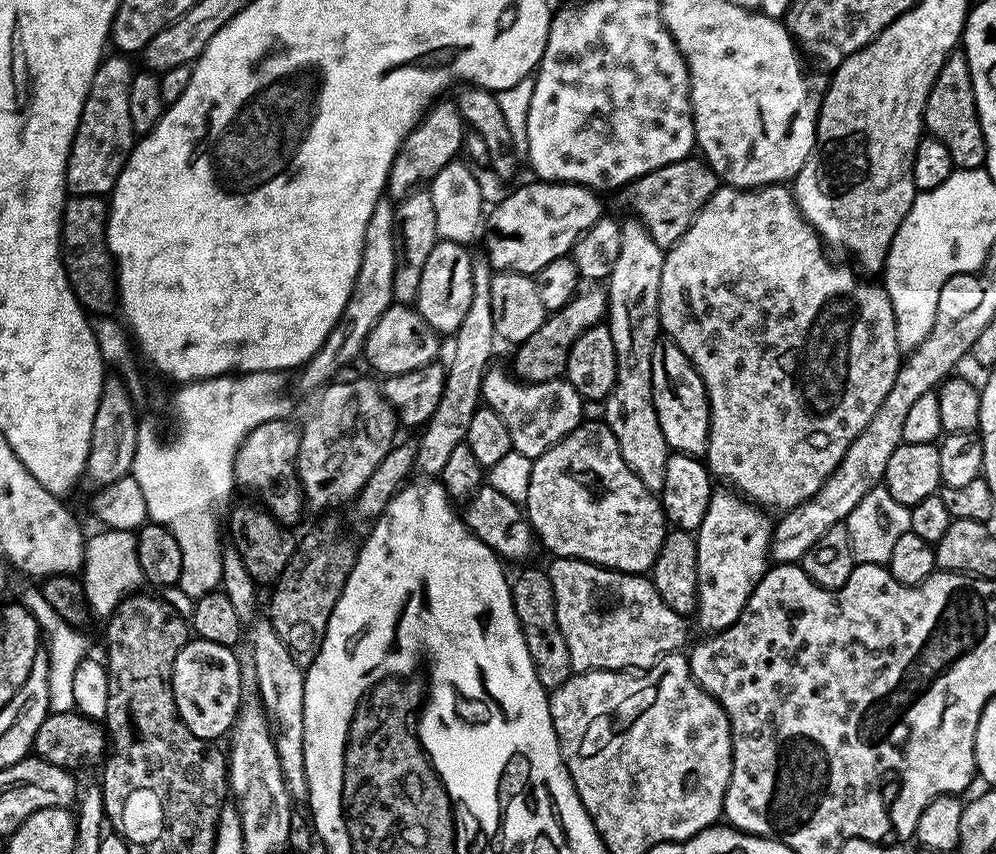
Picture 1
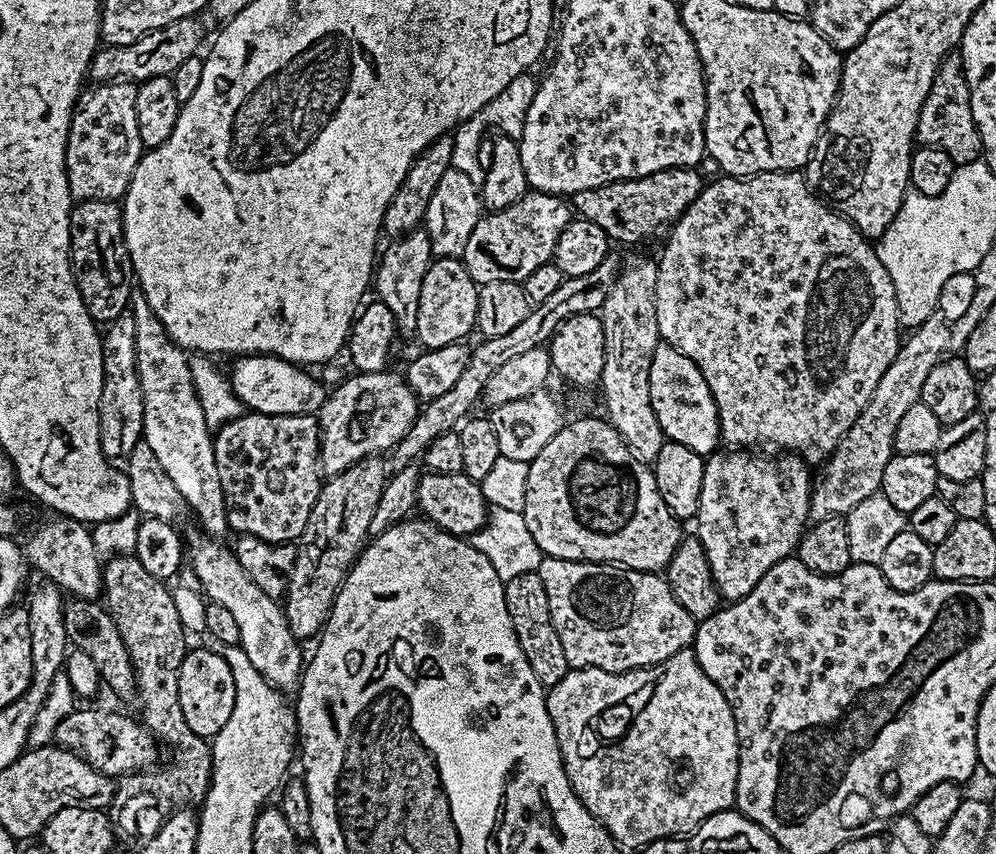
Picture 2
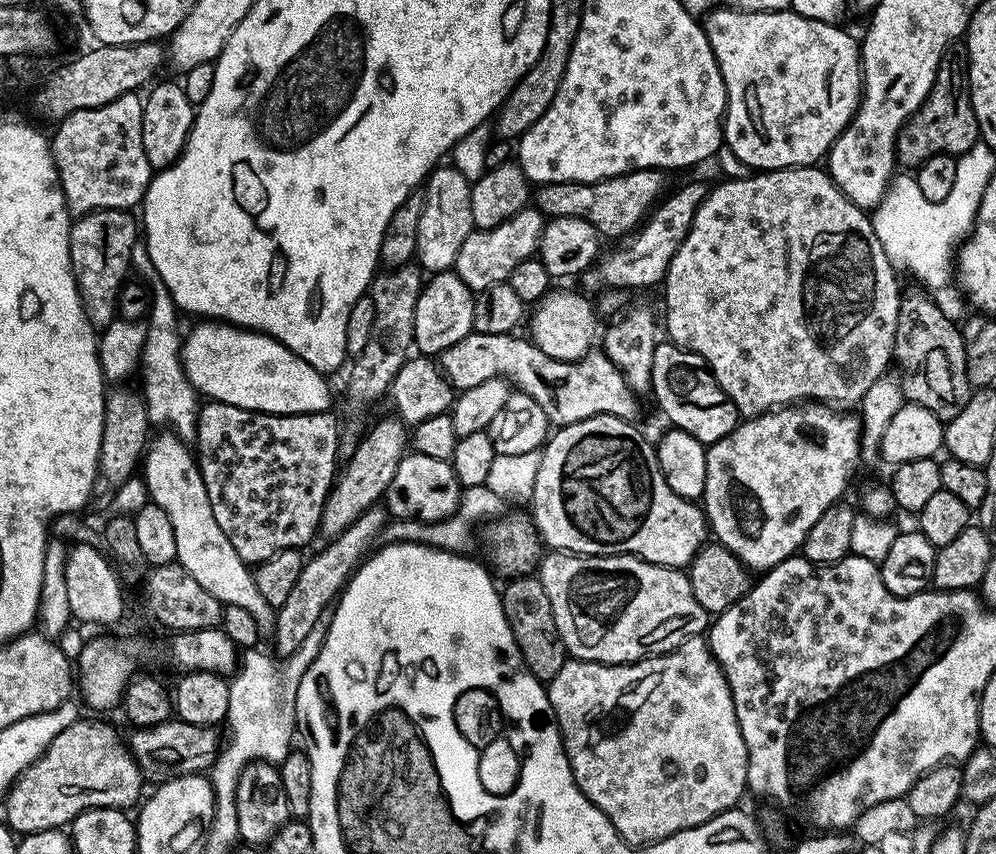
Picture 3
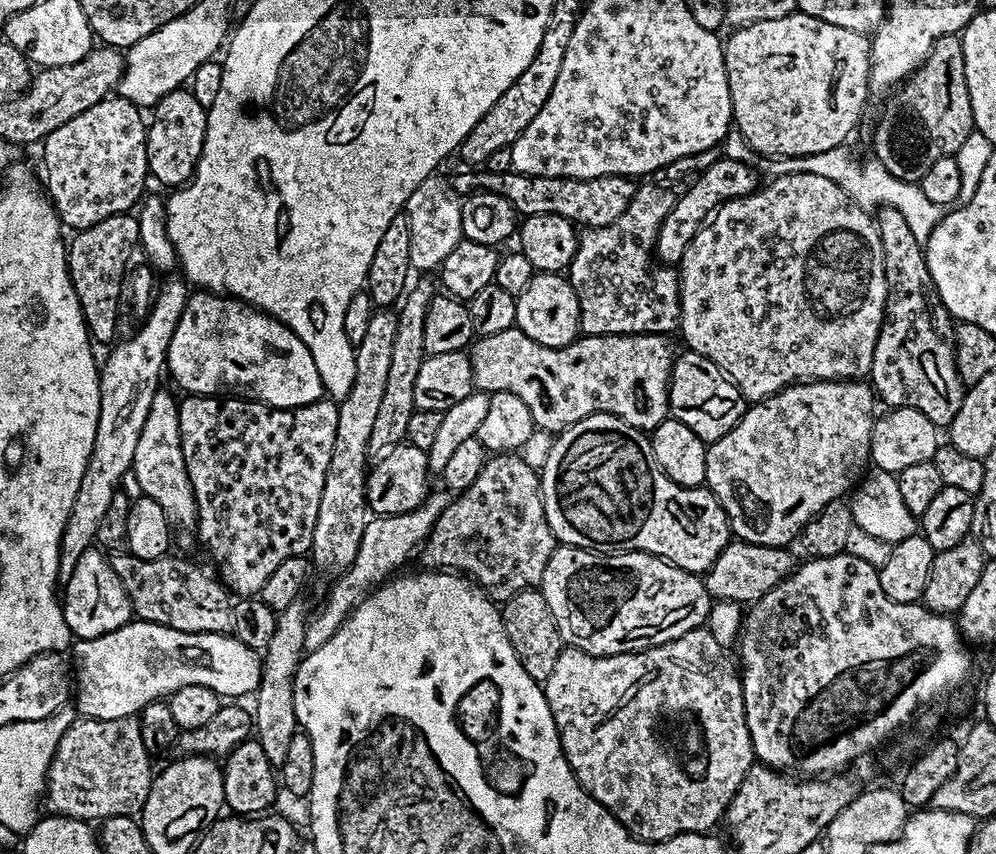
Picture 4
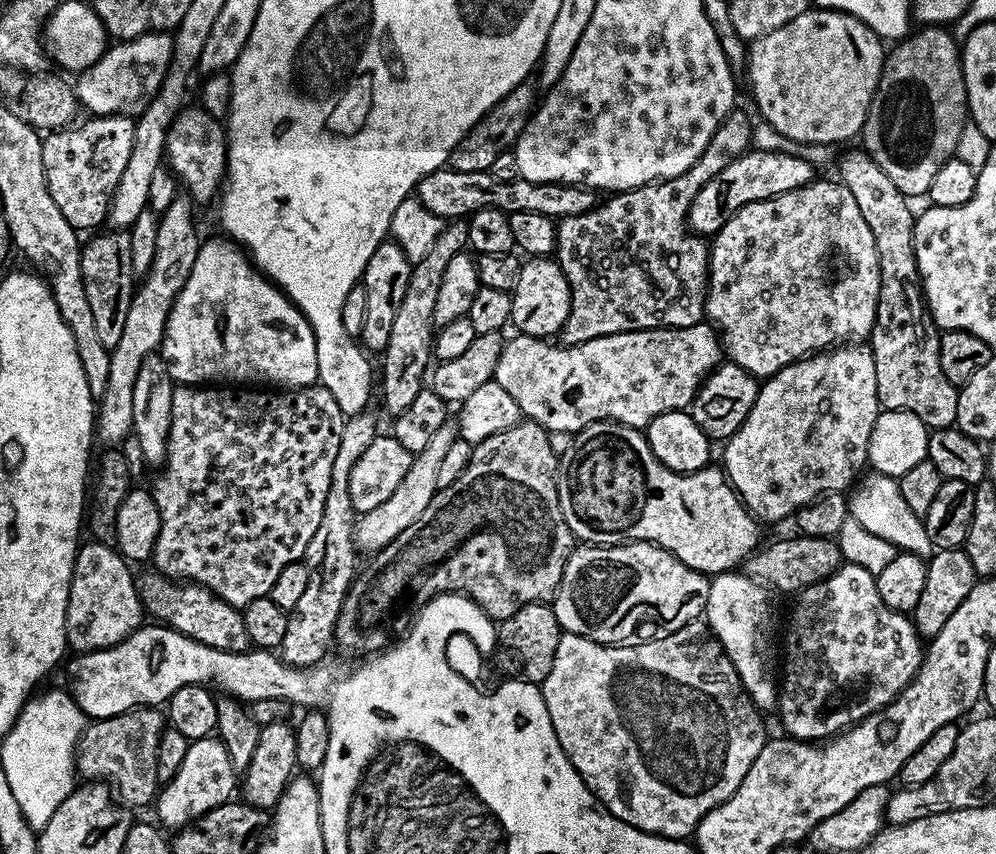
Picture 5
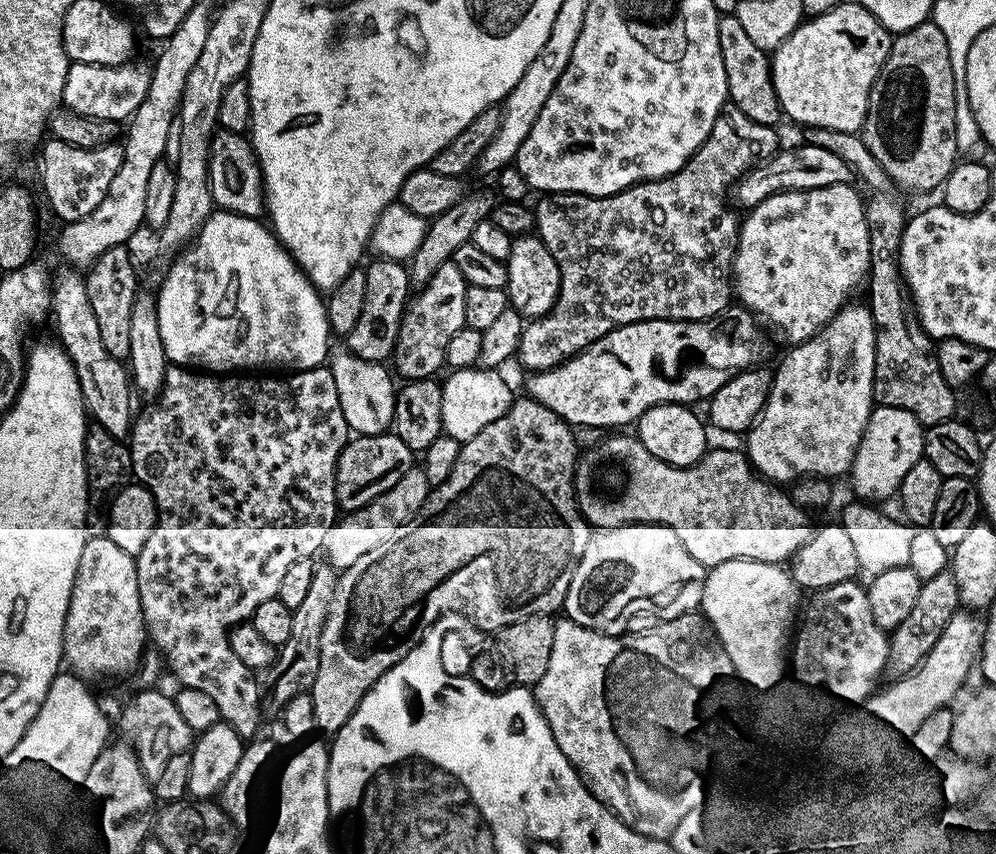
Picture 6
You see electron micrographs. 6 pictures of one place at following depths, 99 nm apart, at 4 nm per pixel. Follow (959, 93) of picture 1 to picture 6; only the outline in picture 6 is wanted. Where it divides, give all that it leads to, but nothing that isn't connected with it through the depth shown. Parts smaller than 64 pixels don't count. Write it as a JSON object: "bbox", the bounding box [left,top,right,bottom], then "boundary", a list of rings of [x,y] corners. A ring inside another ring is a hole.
{"bbox":[862,22,957,191],"boundary":[[[925,22],[893,39],[886,62],[868,95],[862,135],[870,154],[878,158],[897,189],[937,191],[956,167],[954,90],[957,87],[954,70],[950,70],[950,46],[946,46],[946,38],[936,24]]]}

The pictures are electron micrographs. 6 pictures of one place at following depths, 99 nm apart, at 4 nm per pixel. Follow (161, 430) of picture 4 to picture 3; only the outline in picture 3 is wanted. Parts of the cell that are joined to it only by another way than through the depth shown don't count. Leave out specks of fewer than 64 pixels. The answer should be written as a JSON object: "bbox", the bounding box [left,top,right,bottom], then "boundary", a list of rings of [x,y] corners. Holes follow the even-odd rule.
{"bbox":[142,430,274,629],"boundary":[[[171,430],[154,435],[142,456],[142,479],[151,503],[166,510],[170,526],[174,528],[174,542],[178,545],[176,560],[193,576],[194,581],[209,591],[223,605],[242,606],[256,622],[257,629],[271,629],[274,624],[274,609],[258,594],[253,569],[230,546],[230,538],[222,534],[222,526],[214,519],[210,506],[210,494],[206,494],[206,482],[200,473],[199,463],[193,449]]]}

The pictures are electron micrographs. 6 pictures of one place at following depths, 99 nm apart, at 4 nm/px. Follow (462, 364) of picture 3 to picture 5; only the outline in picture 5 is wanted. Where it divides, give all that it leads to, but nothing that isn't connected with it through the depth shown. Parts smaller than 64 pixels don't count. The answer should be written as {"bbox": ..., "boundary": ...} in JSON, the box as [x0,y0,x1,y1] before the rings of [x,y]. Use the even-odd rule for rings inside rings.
{"bbox":[494,322,722,433],"boundary":[[[701,322],[699,324],[685,323],[683,326],[665,326],[663,328],[643,328],[642,330],[634,330],[633,332],[615,332],[609,336],[599,336],[593,340],[587,340],[581,344],[559,346],[560,348],[555,348],[552,342],[538,336],[516,334],[513,337],[513,340],[511,341],[509,339],[505,343],[504,349],[501,350],[501,357],[498,358],[494,383],[502,386],[502,390],[506,390],[506,394],[510,394],[510,398],[514,398],[514,402],[518,402],[521,413],[527,419],[534,421],[535,424],[542,425],[549,432],[570,431],[577,433],[581,432],[586,426],[590,426],[599,420],[615,420],[616,423],[625,424],[631,428],[647,429],[648,424],[658,414],[679,412],[687,409],[691,405],[693,398],[696,397],[696,392],[699,390],[700,385],[704,383],[704,379],[708,377],[709,372],[717,367],[722,360],[721,337],[718,335],[717,329],[708,322]]]}

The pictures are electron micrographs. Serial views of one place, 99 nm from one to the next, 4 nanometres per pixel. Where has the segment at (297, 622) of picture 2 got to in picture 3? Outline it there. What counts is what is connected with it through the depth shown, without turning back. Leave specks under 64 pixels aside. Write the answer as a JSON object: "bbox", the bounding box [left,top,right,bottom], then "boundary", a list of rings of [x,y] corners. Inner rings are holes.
{"bbox":[319,414,410,538],"boundary":[[[396,414],[384,416],[364,437],[352,452],[352,457],[339,469],[328,493],[328,501],[320,515],[319,535],[324,538],[341,536],[363,512],[385,499],[394,470],[410,448],[410,428]]]}

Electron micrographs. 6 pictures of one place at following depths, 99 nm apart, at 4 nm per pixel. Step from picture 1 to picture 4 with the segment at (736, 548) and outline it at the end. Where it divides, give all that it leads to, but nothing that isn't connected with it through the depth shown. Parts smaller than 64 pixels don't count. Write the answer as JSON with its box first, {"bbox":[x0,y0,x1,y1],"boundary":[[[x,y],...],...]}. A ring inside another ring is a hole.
{"bbox":[705,380,875,547],"boundary":[[[864,380],[797,382],[749,405],[742,419],[707,447],[705,485],[727,514],[731,533],[751,544],[787,547],[805,522],[826,503],[841,499],[865,473],[871,459],[875,408],[875,389]]]}

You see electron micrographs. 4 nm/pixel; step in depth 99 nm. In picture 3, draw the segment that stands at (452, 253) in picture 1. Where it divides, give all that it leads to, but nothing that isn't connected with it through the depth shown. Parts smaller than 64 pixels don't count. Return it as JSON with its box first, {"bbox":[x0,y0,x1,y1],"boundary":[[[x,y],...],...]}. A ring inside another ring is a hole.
{"bbox":[414,271,474,357],"boundary":[[[455,271],[438,272],[427,277],[426,283],[421,287],[418,306],[414,310],[414,348],[417,353],[426,357],[439,357],[454,342],[462,342],[474,330],[474,293],[462,282],[462,278],[456,276]]]}

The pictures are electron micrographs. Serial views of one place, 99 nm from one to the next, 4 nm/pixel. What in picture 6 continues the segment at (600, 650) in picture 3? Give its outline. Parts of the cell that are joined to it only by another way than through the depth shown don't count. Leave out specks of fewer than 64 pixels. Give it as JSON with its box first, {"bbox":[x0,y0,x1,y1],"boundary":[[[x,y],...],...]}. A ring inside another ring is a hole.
{"bbox":[563,524,708,636],"boundary":[[[623,524],[593,531],[586,554],[570,578],[563,615],[607,636],[618,636],[635,616],[653,612],[661,621],[673,620],[700,608],[708,569],[682,546],[678,534],[665,524]]]}

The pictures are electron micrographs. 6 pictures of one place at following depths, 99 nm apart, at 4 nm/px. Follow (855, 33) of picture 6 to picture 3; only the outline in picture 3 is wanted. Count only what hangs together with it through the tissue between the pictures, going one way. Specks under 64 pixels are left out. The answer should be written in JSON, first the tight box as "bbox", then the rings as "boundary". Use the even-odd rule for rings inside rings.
{"bbox":[702,6,862,172],"boundary":[[[721,6],[703,17],[702,27],[716,55],[728,95],[728,107],[724,109],[722,125],[723,143],[734,152],[742,164],[751,170],[772,172],[775,168],[807,168],[823,161],[832,148],[832,143],[840,136],[841,130],[852,123],[852,118],[860,106],[862,73],[860,71],[860,44],[857,37],[855,40],[850,33],[843,32],[839,23],[814,21],[799,16],[798,13],[791,10],[786,12],[739,12],[733,8]]]}

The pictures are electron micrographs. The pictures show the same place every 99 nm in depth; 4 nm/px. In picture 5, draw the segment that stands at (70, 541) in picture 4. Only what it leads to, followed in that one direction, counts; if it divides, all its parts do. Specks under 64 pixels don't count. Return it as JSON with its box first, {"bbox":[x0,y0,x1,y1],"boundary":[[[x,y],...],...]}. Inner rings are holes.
{"bbox":[94,194,202,448],"boundary":[[[178,194],[166,210],[158,216],[158,239],[154,246],[154,260],[148,275],[139,281],[133,291],[130,311],[126,313],[126,322],[122,329],[122,339],[118,346],[110,349],[110,369],[103,394],[98,398],[94,434],[97,441],[114,448],[131,435],[134,406],[134,381],[142,362],[153,355],[164,341],[164,331],[170,310],[186,282],[190,270],[194,270],[194,258],[202,236],[196,233],[196,220],[192,217],[194,204],[187,195]]]}

